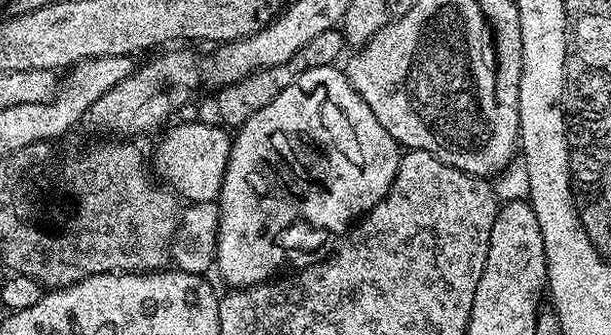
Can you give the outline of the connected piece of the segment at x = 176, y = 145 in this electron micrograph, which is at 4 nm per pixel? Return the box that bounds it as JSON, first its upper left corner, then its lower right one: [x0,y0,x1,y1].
[151,121,231,203]

